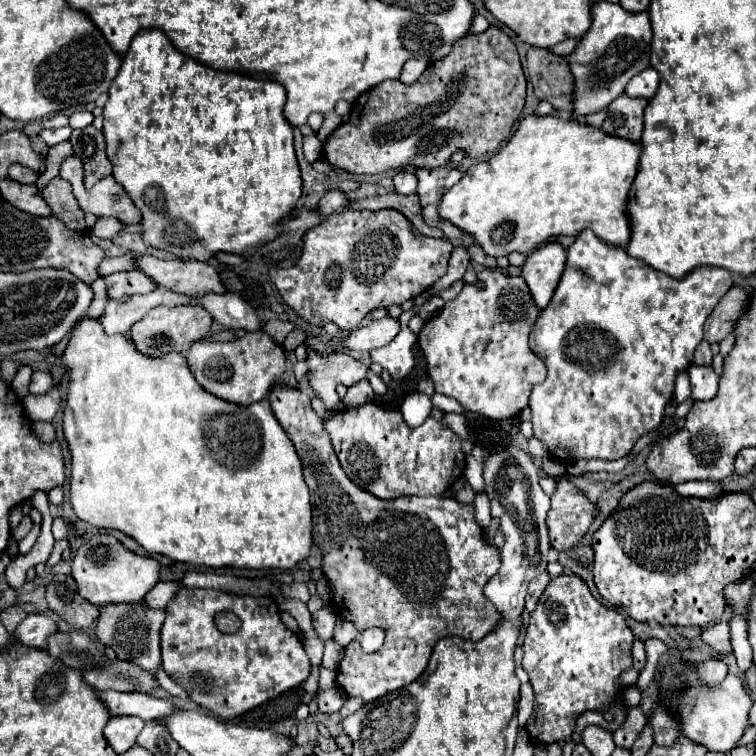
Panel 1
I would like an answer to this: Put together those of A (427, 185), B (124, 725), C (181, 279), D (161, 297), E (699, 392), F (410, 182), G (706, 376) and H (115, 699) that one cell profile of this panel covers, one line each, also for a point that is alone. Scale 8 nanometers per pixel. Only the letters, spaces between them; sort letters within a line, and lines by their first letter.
A
B
C
D
E G
F
H

